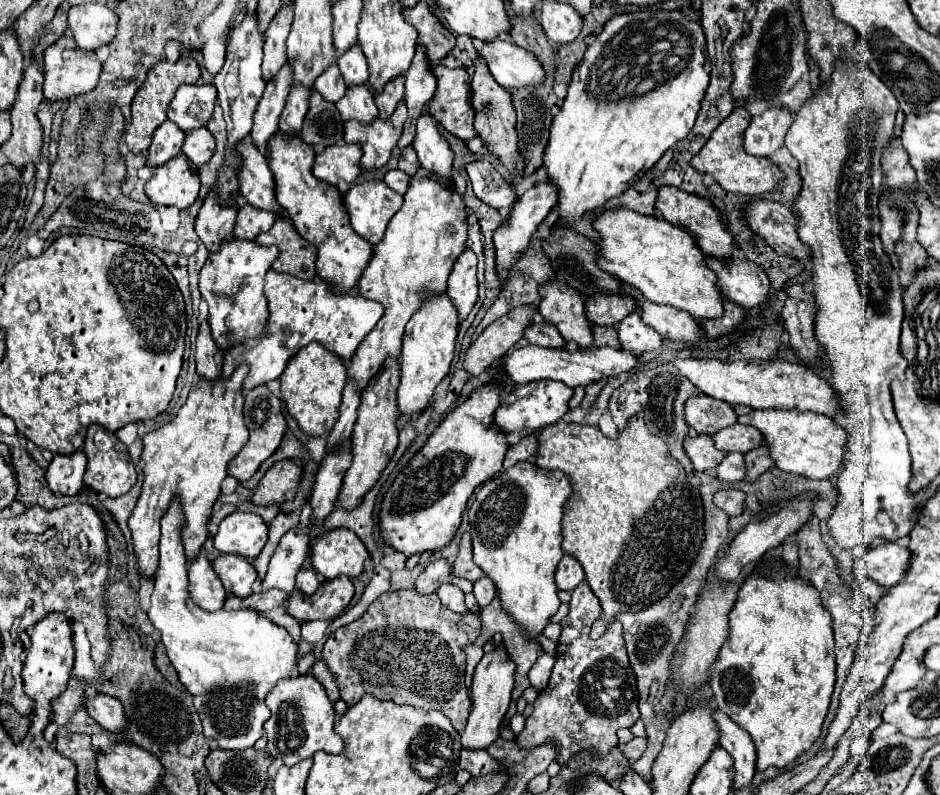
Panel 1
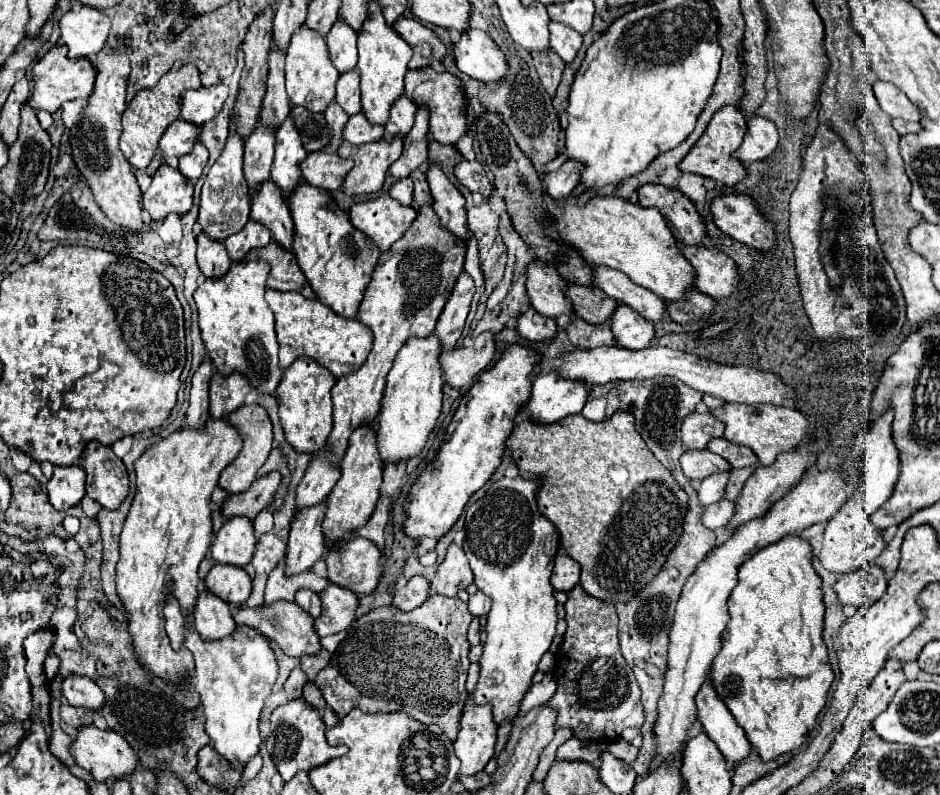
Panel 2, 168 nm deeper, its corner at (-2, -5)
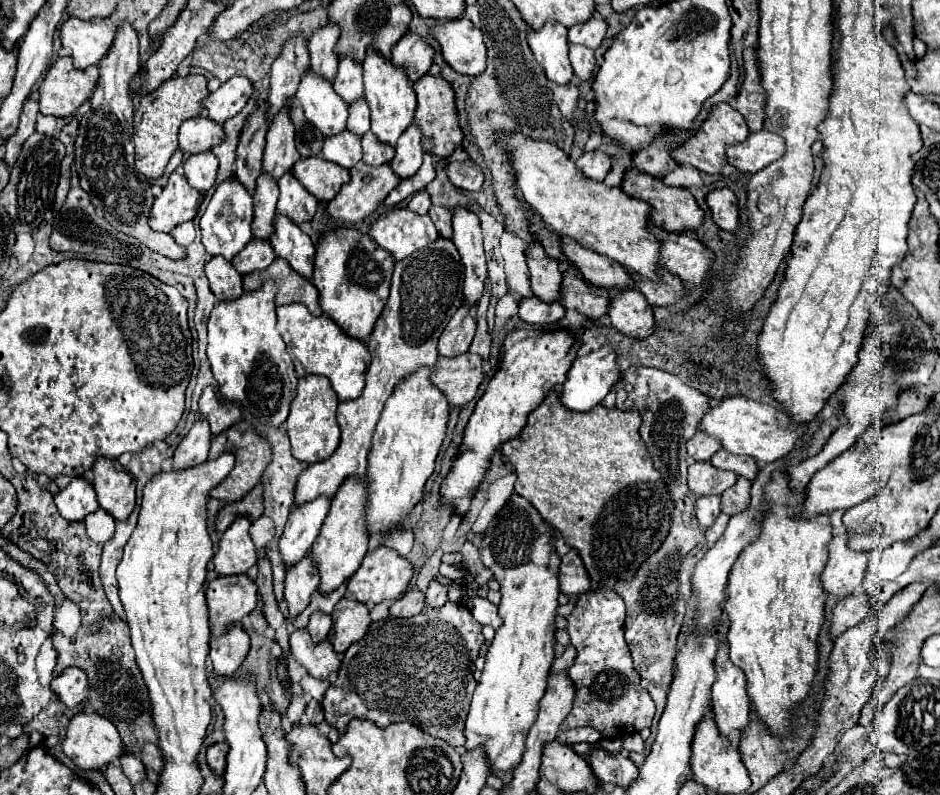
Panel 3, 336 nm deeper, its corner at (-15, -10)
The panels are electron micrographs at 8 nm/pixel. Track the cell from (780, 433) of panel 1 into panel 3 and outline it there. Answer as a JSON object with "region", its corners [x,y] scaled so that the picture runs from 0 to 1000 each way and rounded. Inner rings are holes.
{"region":[[[793,498],[769,501],[765,511],[752,516],[752,521],[744,531],[744,541],[765,553],[773,569],[793,571],[803,576],[805,581],[824,581],[829,576],[835,576],[852,551],[852,541],[844,533],[841,526],[837,526],[837,521]]]}

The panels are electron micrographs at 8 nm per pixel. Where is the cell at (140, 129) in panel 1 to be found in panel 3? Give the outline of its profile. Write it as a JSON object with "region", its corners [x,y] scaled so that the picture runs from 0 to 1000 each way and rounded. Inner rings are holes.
{"region":[[[184,96],[173,103],[165,116],[152,121],[144,136],[141,179],[144,179],[144,211],[154,224],[169,224],[188,189],[188,164],[195,151],[207,148],[216,138],[216,126],[222,121],[218,96]]]}

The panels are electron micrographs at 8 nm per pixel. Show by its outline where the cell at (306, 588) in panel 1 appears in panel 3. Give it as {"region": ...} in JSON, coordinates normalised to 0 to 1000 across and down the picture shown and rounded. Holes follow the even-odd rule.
{"region":[[[335,770],[335,772],[331,775],[329,787],[327,787],[327,795],[331,797],[331,805],[333,805],[335,810],[344,808],[344,805],[348,803],[350,792],[352,792],[352,775],[341,772],[341,770]]]}

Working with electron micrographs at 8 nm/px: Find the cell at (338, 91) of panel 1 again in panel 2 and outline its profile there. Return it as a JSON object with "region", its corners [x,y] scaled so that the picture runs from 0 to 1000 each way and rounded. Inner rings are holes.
{"region":[[[353,127],[353,130],[349,132],[345,147],[347,147],[349,160],[351,160],[353,167],[355,167],[355,172],[353,172],[353,177],[351,177],[349,185],[351,185],[353,190],[357,190],[360,182],[362,182],[362,177],[364,177],[364,160],[368,157],[370,147],[368,147],[368,142],[364,142],[364,137],[362,137],[362,132],[360,132],[357,127]]]}

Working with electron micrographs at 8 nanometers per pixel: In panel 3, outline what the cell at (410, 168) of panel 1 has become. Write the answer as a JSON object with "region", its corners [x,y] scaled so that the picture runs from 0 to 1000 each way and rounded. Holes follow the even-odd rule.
{"region":[[[459,259],[456,274],[461,277],[463,287],[471,299],[480,299],[480,267],[471,259]]]}

